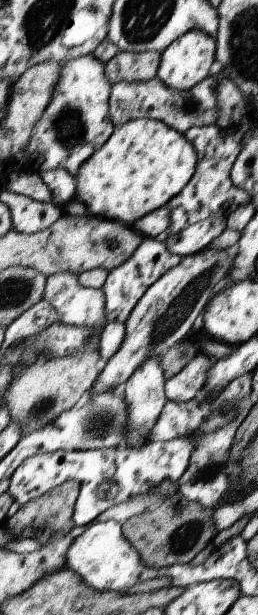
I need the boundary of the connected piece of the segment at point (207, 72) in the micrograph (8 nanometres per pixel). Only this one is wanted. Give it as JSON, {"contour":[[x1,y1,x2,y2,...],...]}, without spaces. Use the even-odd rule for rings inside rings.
{"contour":[[191,30,176,38,161,52,160,64,157,77,162,84,173,88,174,90,190,90,196,84,200,84,202,80,206,80,212,74,216,65,216,39,204,32,196,32]]}

